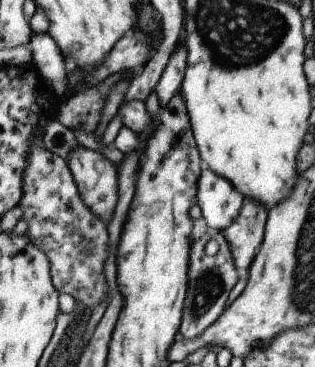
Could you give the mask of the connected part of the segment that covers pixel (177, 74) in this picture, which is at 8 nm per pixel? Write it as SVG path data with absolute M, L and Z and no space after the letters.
M180 44L170 56L155 89L161 109L169 104L169 101L174 95L179 93L179 89L185 76L185 69L187 68L188 50L184 44Z

